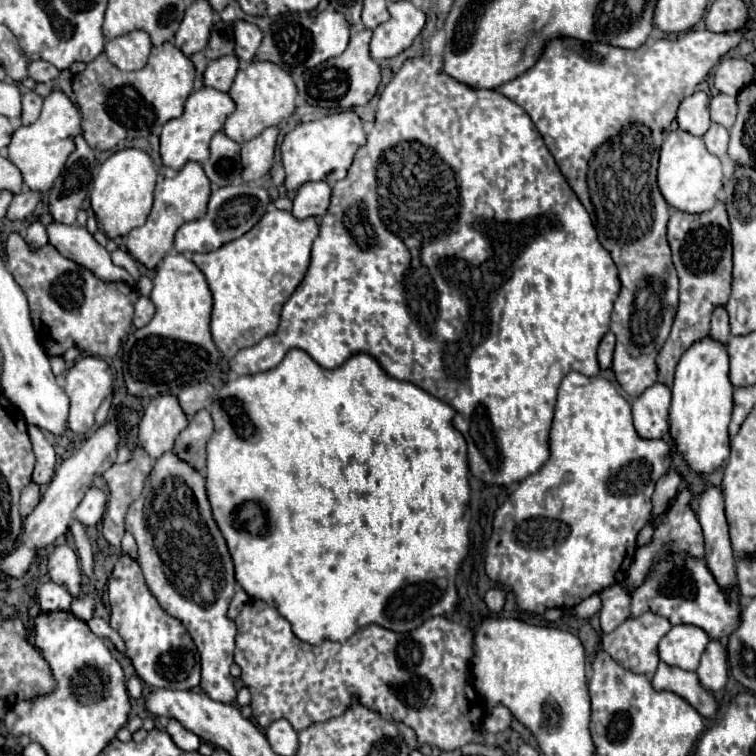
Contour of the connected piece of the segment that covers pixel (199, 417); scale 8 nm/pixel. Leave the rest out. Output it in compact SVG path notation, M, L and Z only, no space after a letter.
M199 411L187 425L183 433L179 433L175 441L175 451L177 455L191 463L197 471L205 471L205 457L207 457L207 441L211 439L213 433L213 421L209 411Z

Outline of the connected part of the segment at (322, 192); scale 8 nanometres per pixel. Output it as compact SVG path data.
M325 181L305 183L299 187L295 199L293 199L293 215L297 219L307 217L323 217L327 213L327 205L331 199L331 187Z

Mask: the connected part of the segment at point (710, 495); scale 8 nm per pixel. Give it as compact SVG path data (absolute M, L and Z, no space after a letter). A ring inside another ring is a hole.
M707 487L699 501L699 523L705 535L705 561L721 587L735 583L735 557L729 541L729 525L723 509L721 487Z

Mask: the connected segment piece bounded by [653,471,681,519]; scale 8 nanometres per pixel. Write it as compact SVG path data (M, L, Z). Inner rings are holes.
M669 471L665 477L659 479L657 489L653 493L653 519L667 509L667 505L679 491L679 485L681 485L681 477L675 471Z

